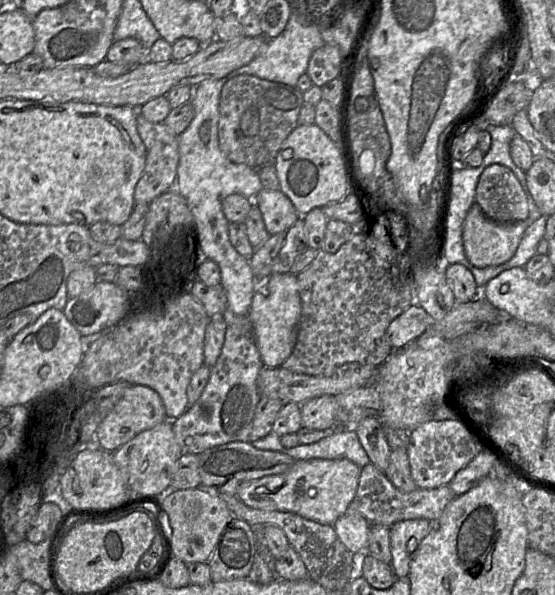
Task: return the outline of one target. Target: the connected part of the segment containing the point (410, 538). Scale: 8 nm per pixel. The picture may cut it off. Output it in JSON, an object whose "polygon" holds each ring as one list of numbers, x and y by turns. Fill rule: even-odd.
{"polygon":[[425,519,404,520,390,527,391,567,397,579,407,579,410,562,431,530,432,522]]}

